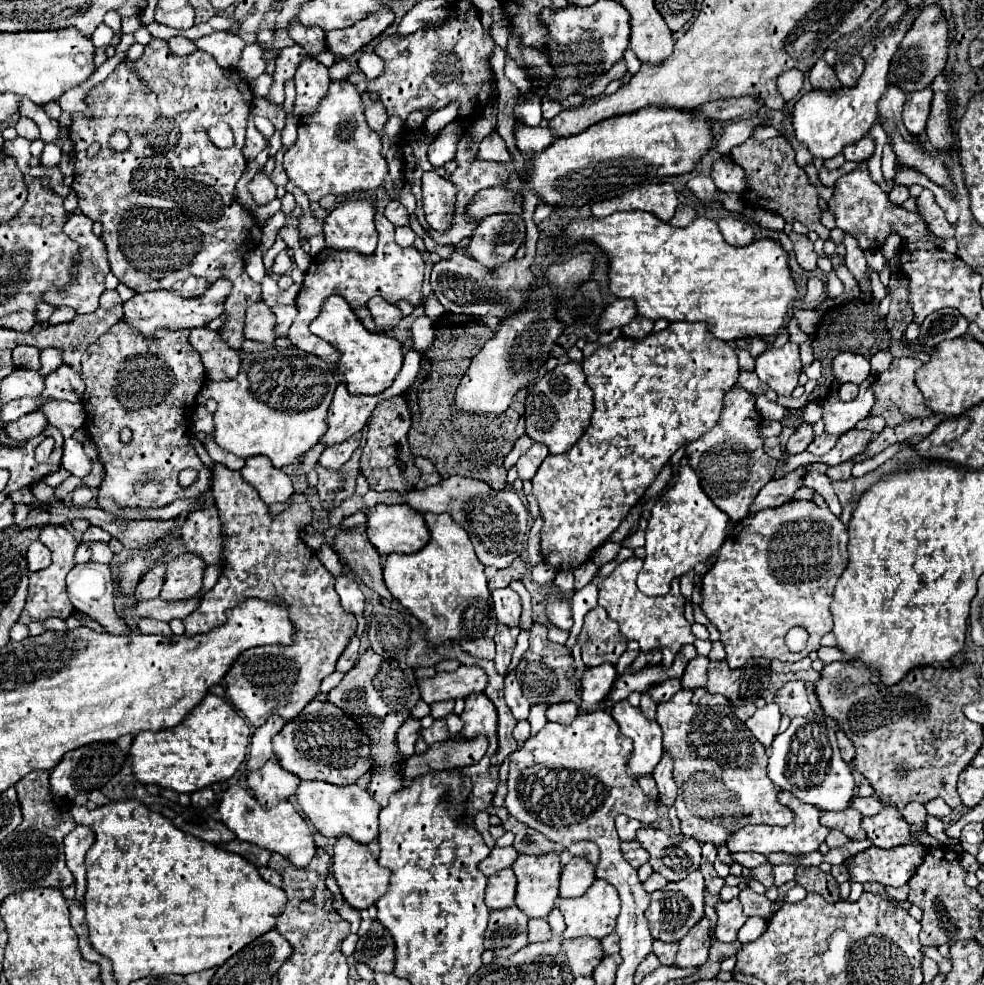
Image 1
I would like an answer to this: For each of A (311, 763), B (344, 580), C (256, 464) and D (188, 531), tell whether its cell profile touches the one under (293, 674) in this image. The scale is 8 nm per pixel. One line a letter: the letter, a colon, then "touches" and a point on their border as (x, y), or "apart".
A: touches (302, 709)
B: touches (340, 600)
C: touches (254, 489)
D: touches (222, 531)

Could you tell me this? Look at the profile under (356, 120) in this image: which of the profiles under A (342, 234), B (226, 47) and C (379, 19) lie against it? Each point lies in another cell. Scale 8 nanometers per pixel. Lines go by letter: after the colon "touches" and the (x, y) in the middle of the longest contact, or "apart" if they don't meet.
A: touches (355, 196)
B: apart
C: apart

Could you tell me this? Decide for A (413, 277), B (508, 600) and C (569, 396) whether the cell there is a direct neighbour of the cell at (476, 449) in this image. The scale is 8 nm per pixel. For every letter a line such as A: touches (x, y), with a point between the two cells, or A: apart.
A: apart
B: apart
C: touches (525, 410)

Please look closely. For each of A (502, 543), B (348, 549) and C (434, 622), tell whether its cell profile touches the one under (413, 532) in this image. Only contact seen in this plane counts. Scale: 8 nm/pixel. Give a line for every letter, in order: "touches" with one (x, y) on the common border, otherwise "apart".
A: touches (392, 504)
B: touches (372, 543)
C: touches (422, 546)

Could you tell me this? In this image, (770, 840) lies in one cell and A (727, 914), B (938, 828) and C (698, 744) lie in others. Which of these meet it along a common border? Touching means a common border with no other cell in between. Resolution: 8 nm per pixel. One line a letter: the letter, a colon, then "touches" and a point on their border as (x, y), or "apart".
A: apart
B: apart
C: touches (766, 823)

